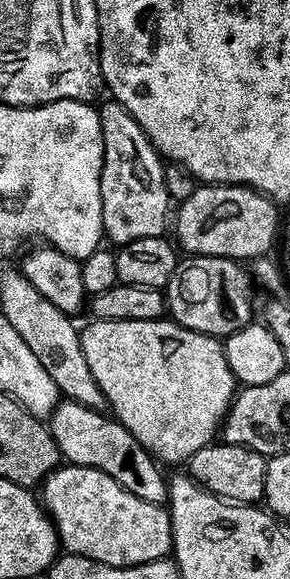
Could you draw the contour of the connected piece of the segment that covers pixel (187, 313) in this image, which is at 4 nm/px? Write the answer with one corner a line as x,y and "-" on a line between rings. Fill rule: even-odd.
187,256
184,259
184,262
183,259
176,261
173,276
169,276
165,287
170,321
193,332
211,334
220,340
250,326
257,314
256,287
251,274
244,267
242,270
239,267
242,265
234,258

